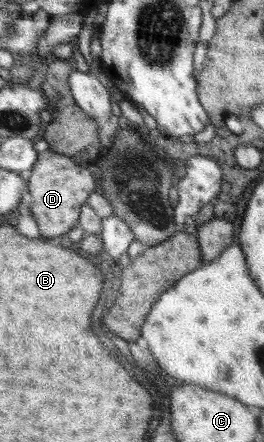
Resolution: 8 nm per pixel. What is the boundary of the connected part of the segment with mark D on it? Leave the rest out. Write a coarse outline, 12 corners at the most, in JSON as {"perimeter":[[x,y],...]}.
{"perimeter":[[63,153],[30,169],[31,213],[41,237],[77,226],[98,190],[93,167]]}

